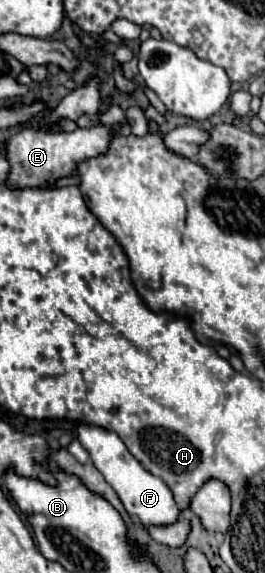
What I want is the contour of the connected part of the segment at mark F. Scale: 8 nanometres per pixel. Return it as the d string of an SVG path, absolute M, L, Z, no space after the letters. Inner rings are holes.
M80 425L78 439L80 439L82 447L86 447L86 451L90 453L94 467L104 475L104 479L118 493L126 511L130 515L136 515L142 525L164 527L164 525L172 525L178 521L180 509L174 501L170 487L160 477L154 477L148 469L144 469L140 465L140 461L132 457L132 453L126 449L122 439L114 431L108 431L108 429L96 427L96 425Z

